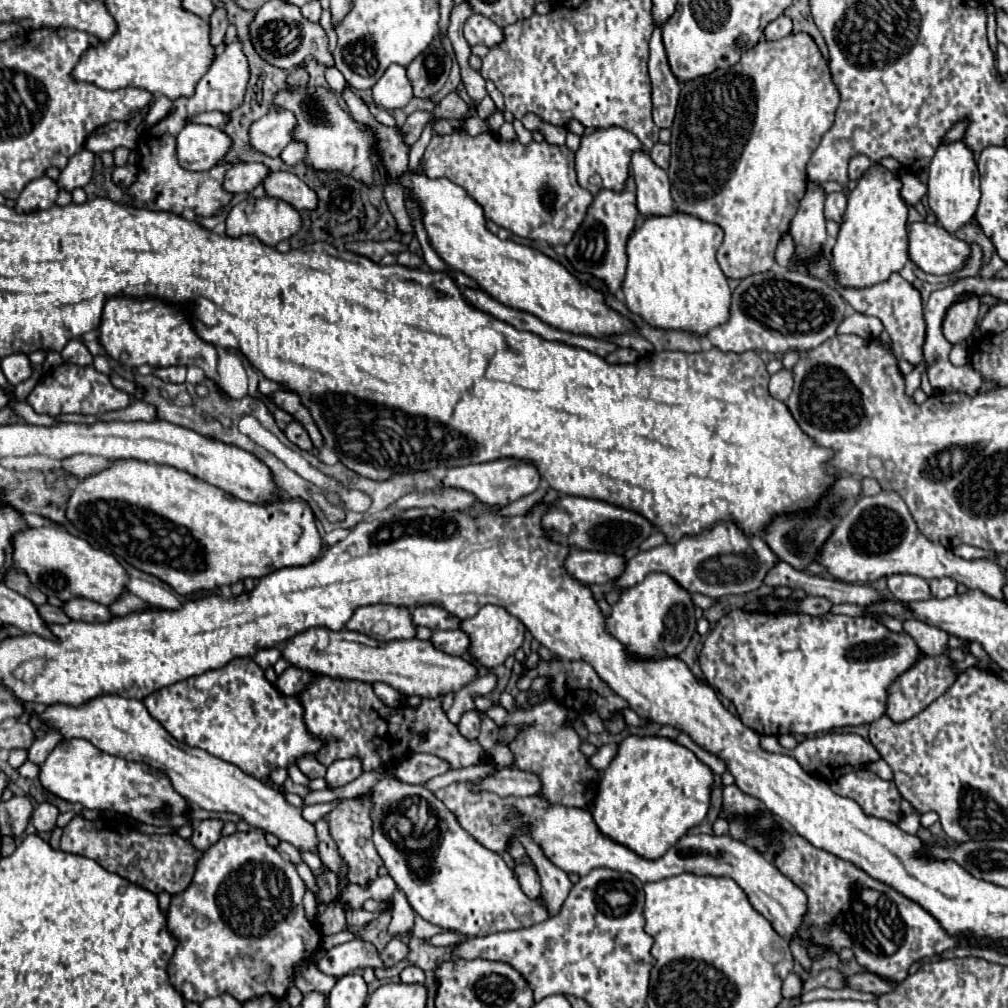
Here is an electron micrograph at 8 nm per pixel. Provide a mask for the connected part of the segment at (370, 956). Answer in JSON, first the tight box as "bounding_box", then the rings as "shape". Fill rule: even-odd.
{"bounding_box":[315,938,383,976],"shape":[[[357,938],[339,946],[333,946],[331,950],[325,952],[325,956],[321,956],[315,966],[323,972],[323,974],[331,974],[331,976],[345,976],[349,972],[355,970],[363,970],[363,968],[379,968],[383,966],[383,962],[379,960],[379,954],[375,950],[373,944]]]}

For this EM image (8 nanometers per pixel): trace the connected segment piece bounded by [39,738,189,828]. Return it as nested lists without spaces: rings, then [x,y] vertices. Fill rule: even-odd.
[[[81,738],[63,740],[51,750],[47,760],[39,768],[39,782],[51,794],[73,804],[79,802],[85,808],[115,810],[155,826],[179,828],[189,822],[189,808],[185,798],[175,792],[171,780],[167,780],[163,772],[141,762],[129,762],[119,756],[101,752],[91,742]]]

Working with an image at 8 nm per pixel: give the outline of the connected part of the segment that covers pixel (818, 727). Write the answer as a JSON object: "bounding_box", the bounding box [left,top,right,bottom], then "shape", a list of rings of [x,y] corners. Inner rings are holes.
{"bounding_box":[699,608,919,734],"shape":[[[741,608],[731,610],[729,614],[725,614],[709,632],[709,636],[705,638],[701,656],[699,656],[699,664],[703,670],[703,684],[715,688],[717,692],[721,692],[725,698],[729,698],[737,712],[739,718],[745,726],[749,726],[751,730],[759,732],[759,734],[817,734],[817,732],[829,732],[833,728],[843,728],[843,726],[857,726],[857,724],[871,724],[877,718],[881,718],[885,714],[885,702],[887,702],[887,688],[889,684],[901,674],[905,672],[909,666],[913,666],[913,662],[919,658],[919,648],[913,642],[913,638],[909,634],[895,634],[891,630],[887,630],[881,622],[873,620],[873,618],[851,618],[851,616],[823,616],[823,618],[811,618],[811,616],[771,616],[771,614],[763,614],[763,612],[743,612]]]}

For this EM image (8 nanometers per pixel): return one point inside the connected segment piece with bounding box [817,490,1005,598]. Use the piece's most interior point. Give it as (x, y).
(876, 537)

